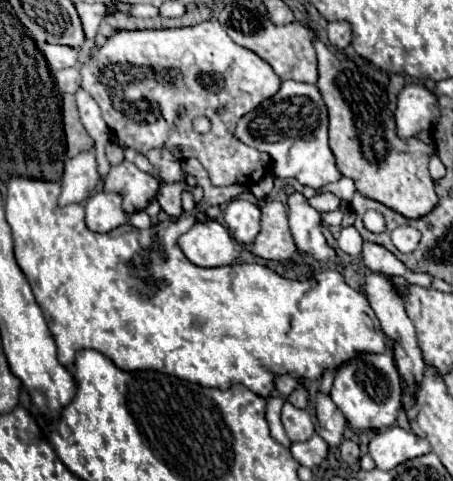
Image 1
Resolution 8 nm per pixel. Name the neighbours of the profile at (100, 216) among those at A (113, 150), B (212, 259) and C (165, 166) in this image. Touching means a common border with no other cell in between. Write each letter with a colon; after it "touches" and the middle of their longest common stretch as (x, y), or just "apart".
A: apart
B: apart
C: apart

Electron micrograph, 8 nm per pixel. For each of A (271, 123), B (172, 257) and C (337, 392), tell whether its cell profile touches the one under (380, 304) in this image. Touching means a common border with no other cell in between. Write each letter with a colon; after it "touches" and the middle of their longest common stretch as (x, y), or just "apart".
A: apart
B: touches (374, 313)
C: touches (394, 363)

